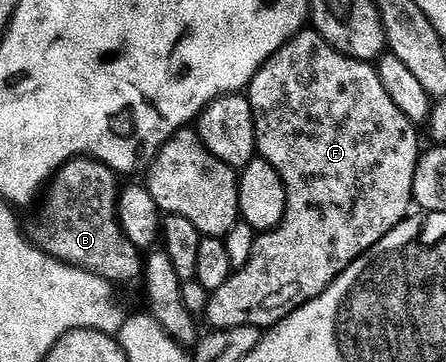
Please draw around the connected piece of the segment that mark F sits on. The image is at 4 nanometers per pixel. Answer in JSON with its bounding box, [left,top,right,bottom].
[204,27,423,331]

